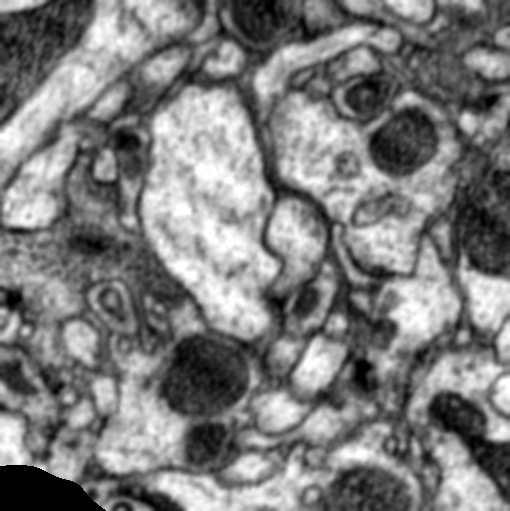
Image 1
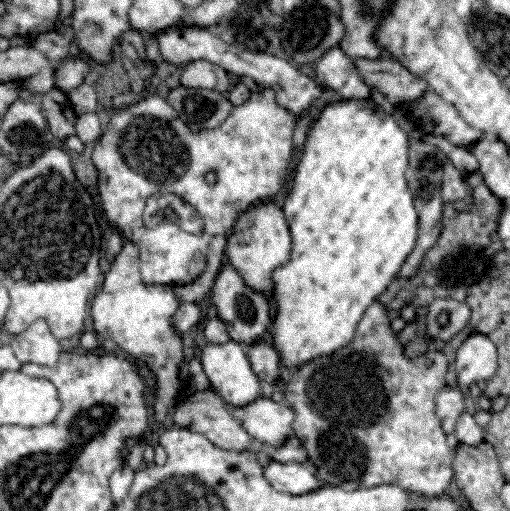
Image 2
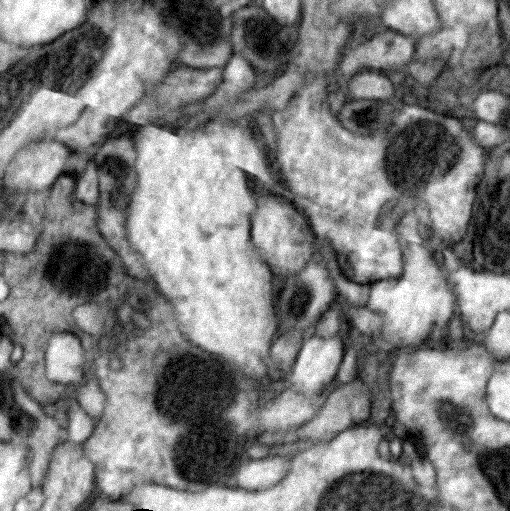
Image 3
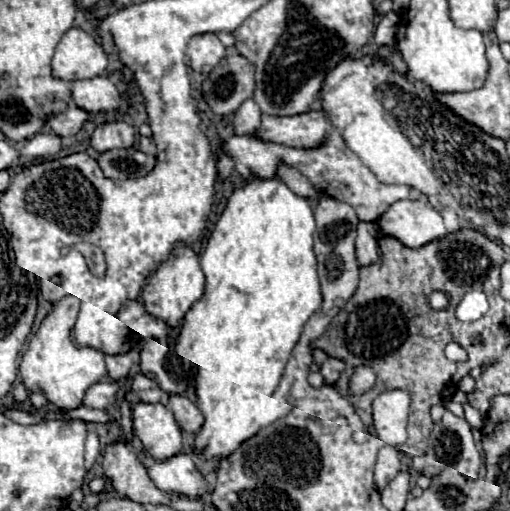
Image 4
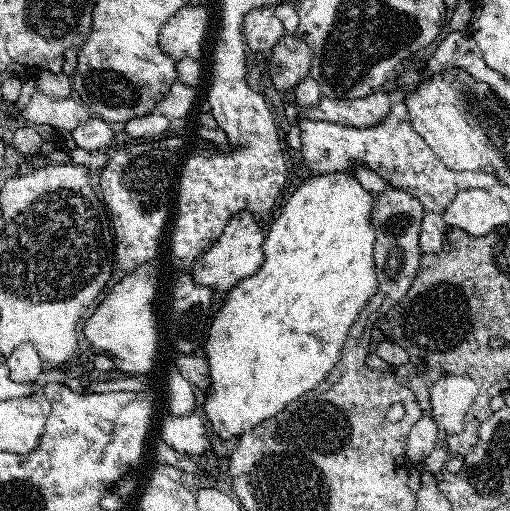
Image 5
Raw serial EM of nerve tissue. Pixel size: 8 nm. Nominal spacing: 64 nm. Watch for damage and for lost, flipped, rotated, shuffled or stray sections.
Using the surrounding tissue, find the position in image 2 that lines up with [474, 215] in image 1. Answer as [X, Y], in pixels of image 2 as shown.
[83, 223]

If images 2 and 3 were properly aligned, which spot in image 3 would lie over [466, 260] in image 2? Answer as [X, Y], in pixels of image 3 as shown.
[76, 262]

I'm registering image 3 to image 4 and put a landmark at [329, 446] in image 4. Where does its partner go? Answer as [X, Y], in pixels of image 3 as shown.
[146, 375]

